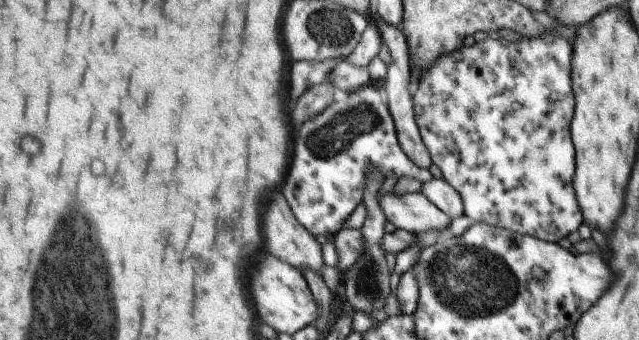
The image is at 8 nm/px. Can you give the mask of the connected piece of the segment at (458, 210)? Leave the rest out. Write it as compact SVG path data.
M445 178L424 184L424 193L453 220L466 214L466 204L461 193Z

